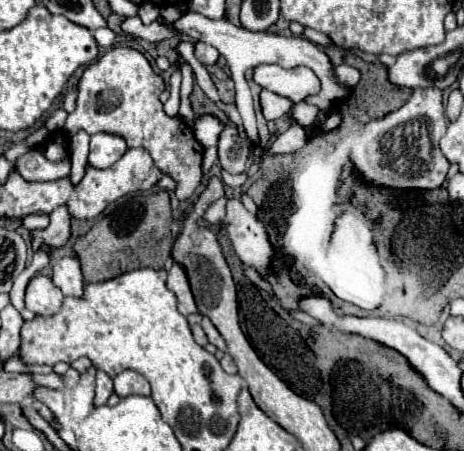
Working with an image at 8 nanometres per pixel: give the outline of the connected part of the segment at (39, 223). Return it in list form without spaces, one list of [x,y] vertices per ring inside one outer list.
[[[46,214],[28,216],[28,218],[24,218],[24,228],[28,228],[28,230],[44,230],[48,226],[48,222],[50,222],[50,218]]]

